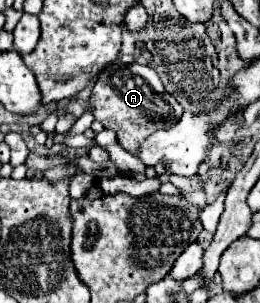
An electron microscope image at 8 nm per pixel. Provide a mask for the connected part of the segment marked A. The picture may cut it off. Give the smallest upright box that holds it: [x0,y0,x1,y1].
[90,64,182,154]

